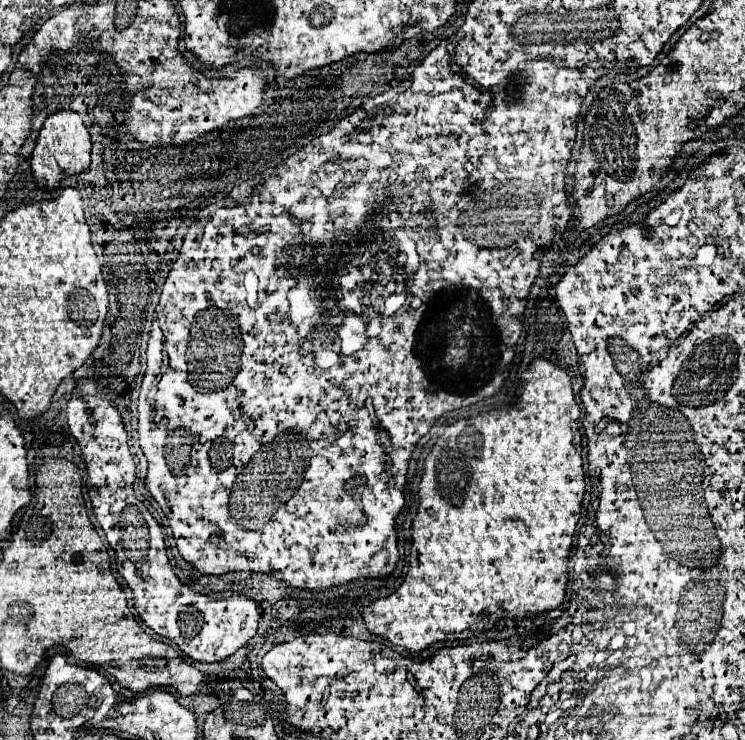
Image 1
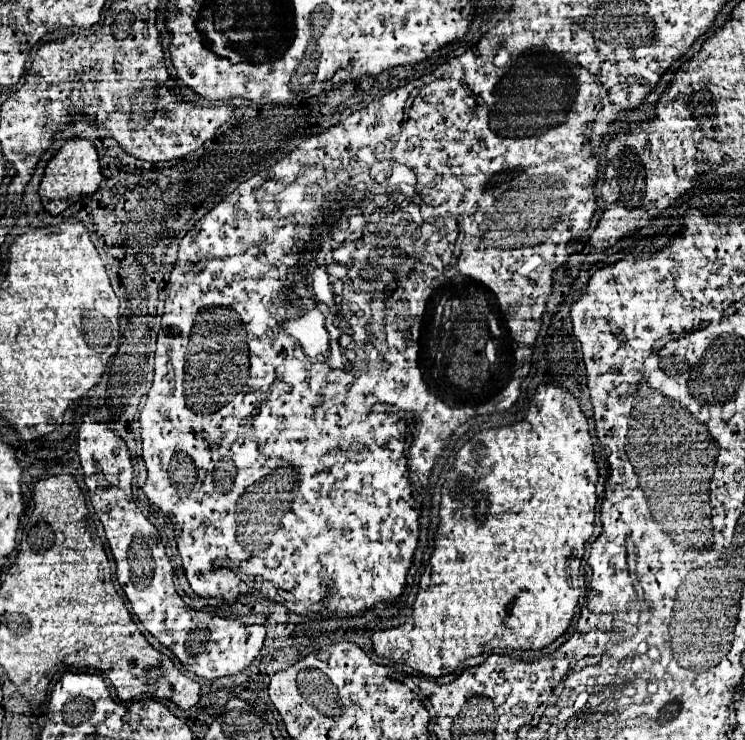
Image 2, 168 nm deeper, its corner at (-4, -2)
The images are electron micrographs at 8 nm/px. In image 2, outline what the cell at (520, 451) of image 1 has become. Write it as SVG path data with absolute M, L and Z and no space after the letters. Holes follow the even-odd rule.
M542 385L538 387L536 395L530 401L530 409L524 421L510 425L510 427L498 427L498 429L488 429L478 435L474 435L460 451L454 461L454 467L446 473L446 483L442 489L442 505L440 505L440 529L436 537L436 547L430 559L430 579L422 579L420 591L412 609L412 617L406 619L402 627L388 629L388 631L376 631L372 635L374 651L380 657L390 659L392 663L404 663L412 667L420 675L430 675L430 677L442 677L450 675L458 669L458 665L470 657L490 653L494 649L544 649L550 643L554 643L564 631L568 629L570 621L576 615L576 605L578 605L578 573L580 573L580 561L584 555L586 541L594 533L594 509L596 509L596 483L598 483L598 465L594 461L594 445L592 437L588 433L588 423L584 413L580 411L578 399L572 397L566 389L552 387L552 385Z

